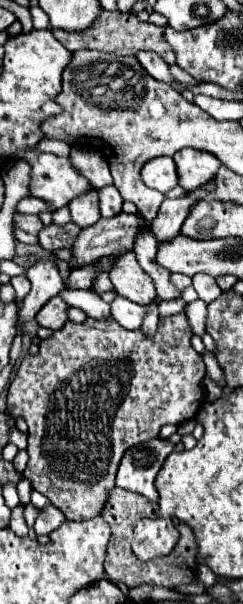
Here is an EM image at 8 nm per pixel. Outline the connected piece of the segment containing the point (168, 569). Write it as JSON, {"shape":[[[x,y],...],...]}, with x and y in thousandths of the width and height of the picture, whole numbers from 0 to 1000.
{"shape":[[[457,808],[449,825],[416,844],[416,858],[457,871],[457,894],[440,904],[440,921],[432,921],[432,947],[449,957],[506,964],[514,970],[547,974],[572,967],[630,967],[630,970],[679,970],[679,974],[720,974],[737,967],[786,967],[811,947],[811,930],[802,930],[802,887],[770,877],[770,871],[753,871],[753,864],[737,868],[737,884],[745,894],[720,904],[720,911],[687,921],[638,924],[621,930],[580,930],[572,924],[547,921],[539,914],[539,891],[547,891],[547,874],[572,861],[572,854],[630,854],[646,844],[646,834],[597,828],[580,818],[547,818],[531,811],[506,808]]]}

